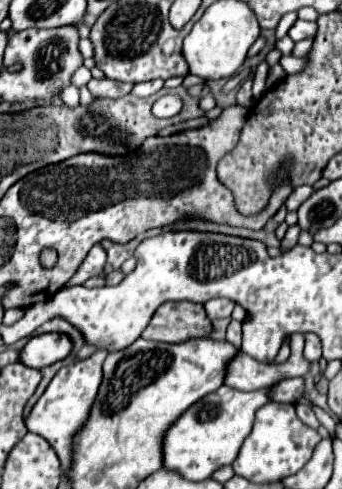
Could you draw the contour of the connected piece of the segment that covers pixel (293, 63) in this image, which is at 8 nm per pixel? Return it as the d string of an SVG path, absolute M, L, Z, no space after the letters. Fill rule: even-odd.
M289 55L289 57L281 57L279 63L285 67L285 71L289 75L293 75L293 73L299 73L301 69L305 69L309 61L307 61L307 57L293 57L293 55Z

